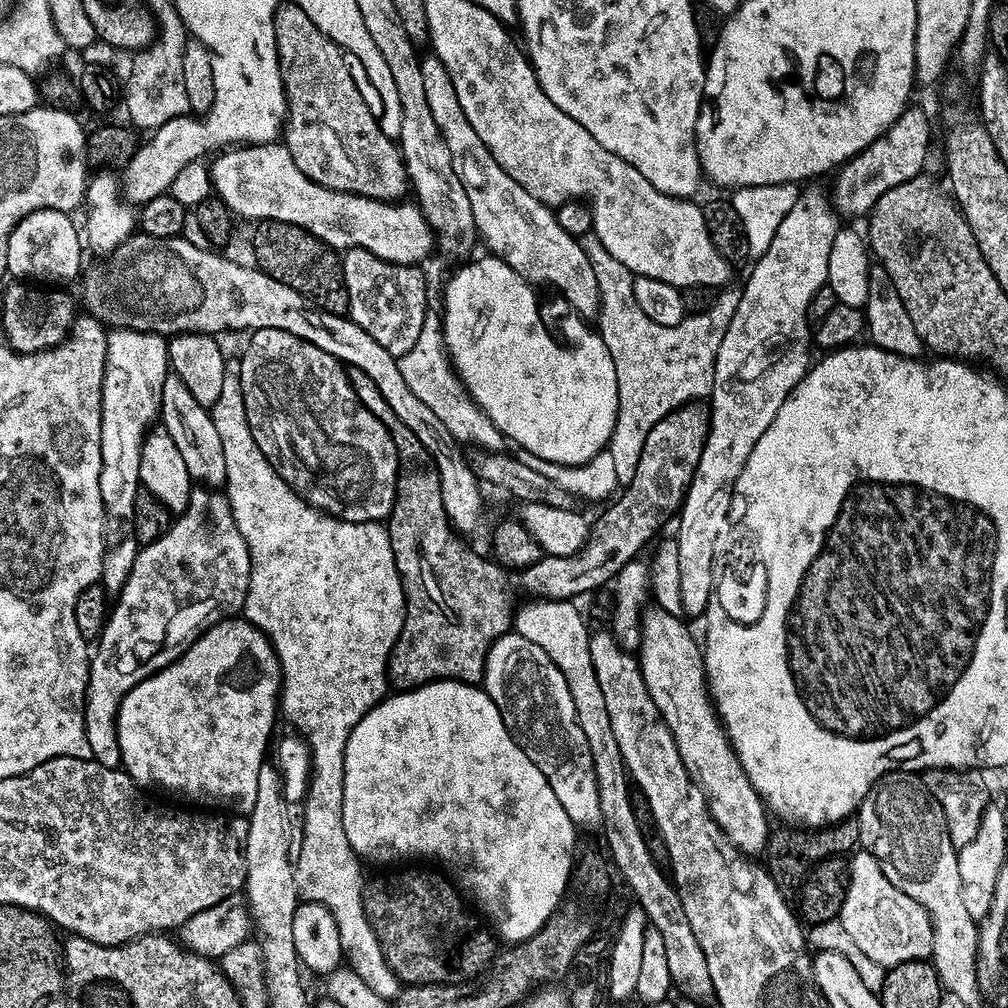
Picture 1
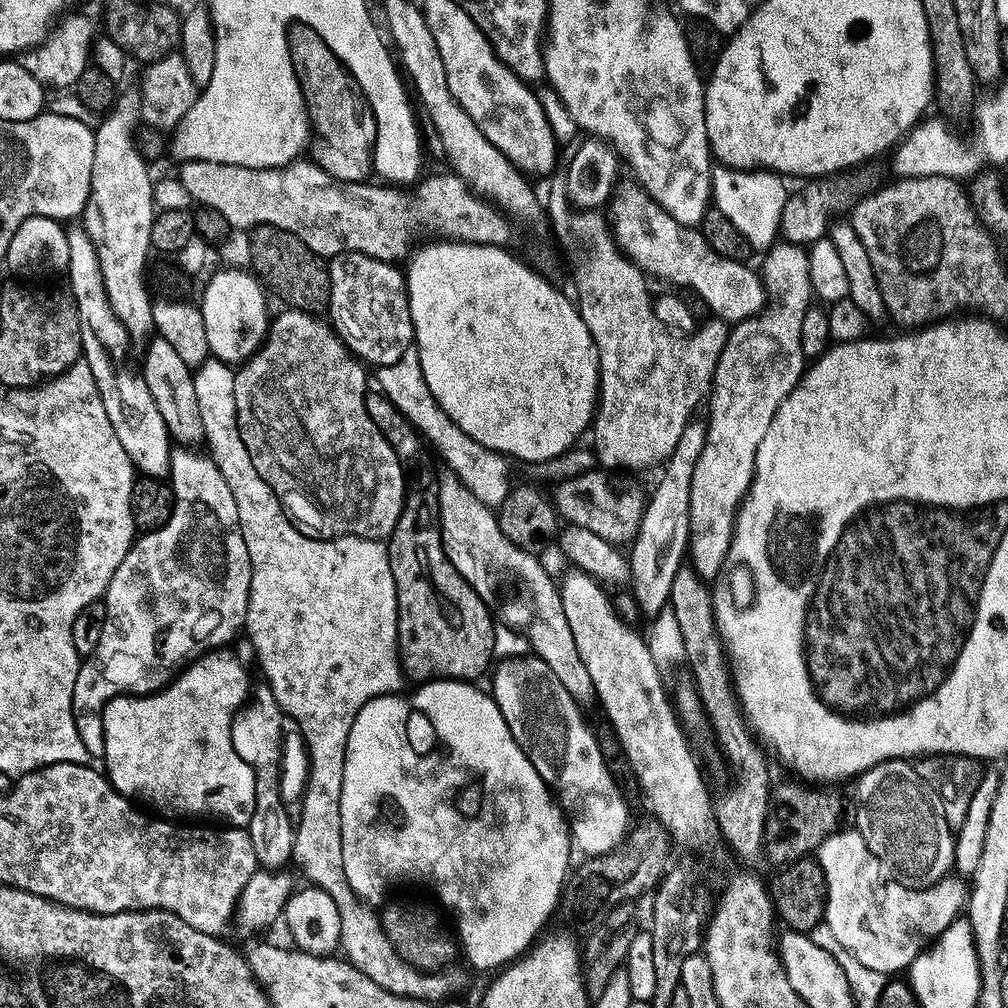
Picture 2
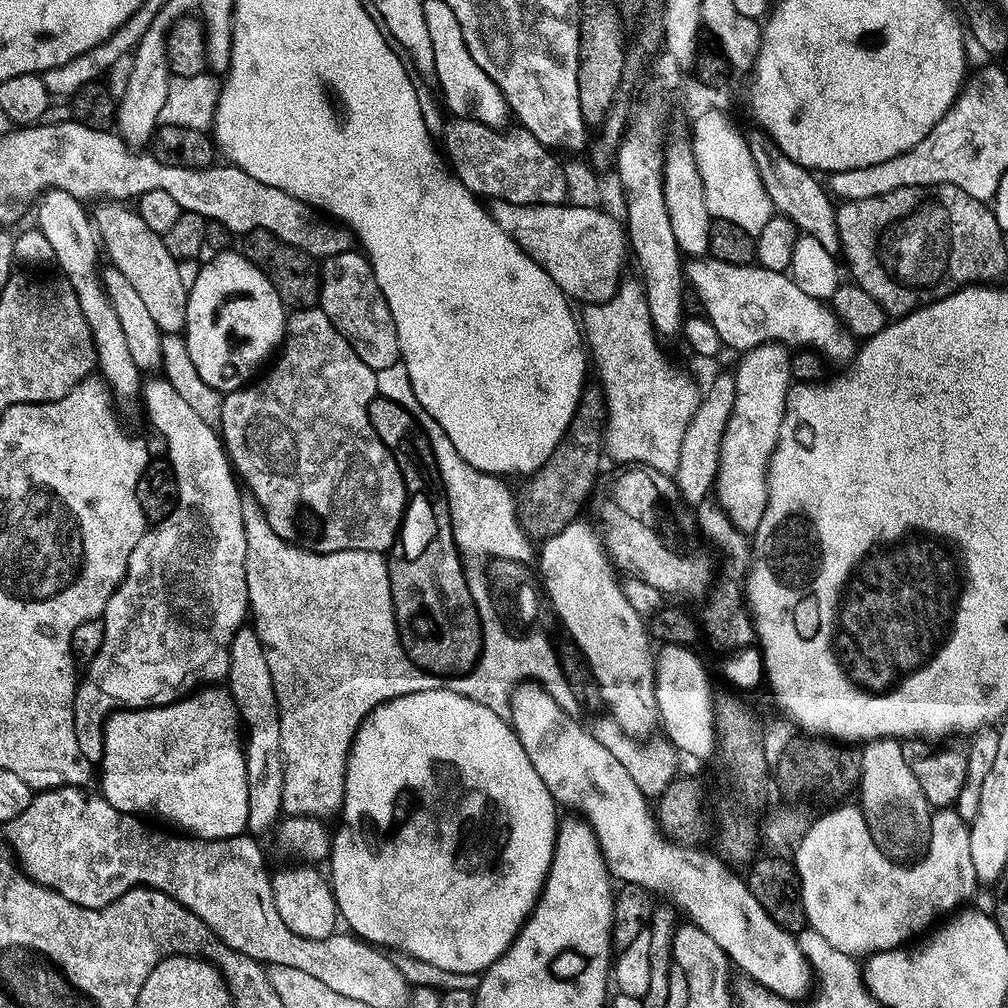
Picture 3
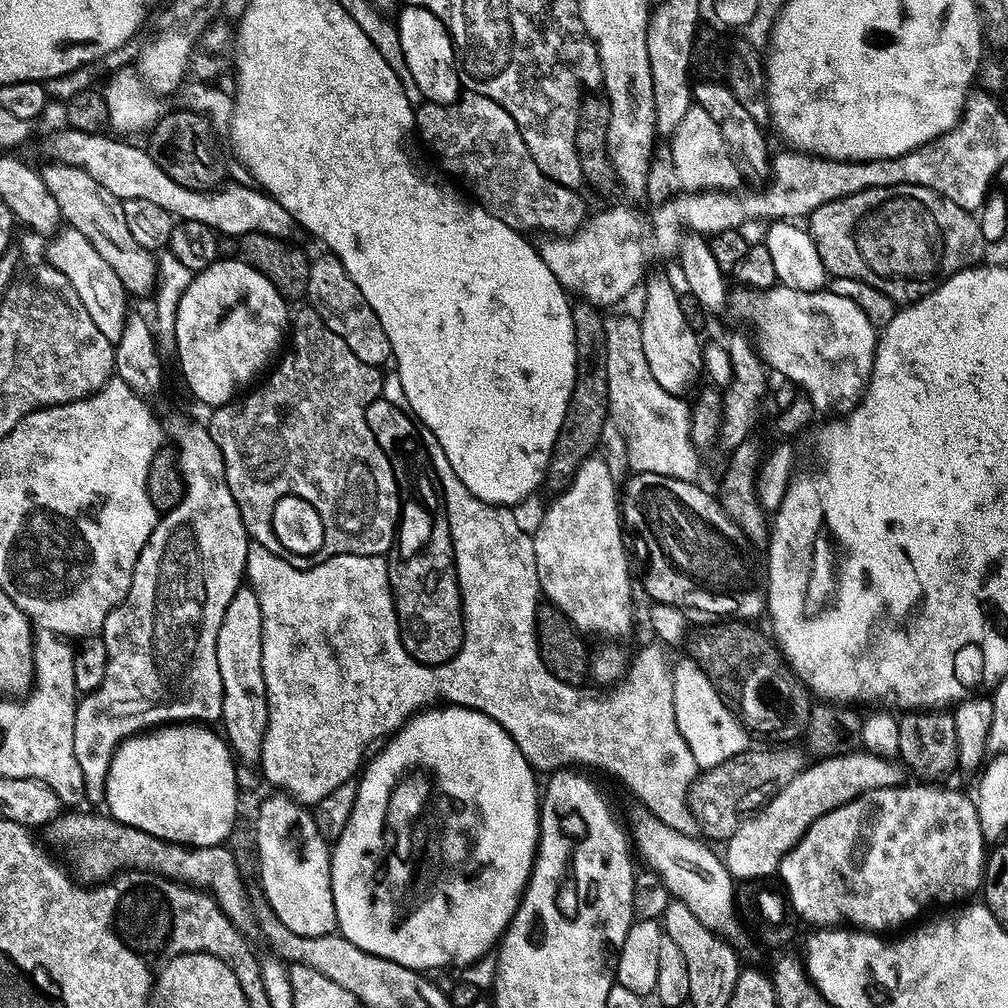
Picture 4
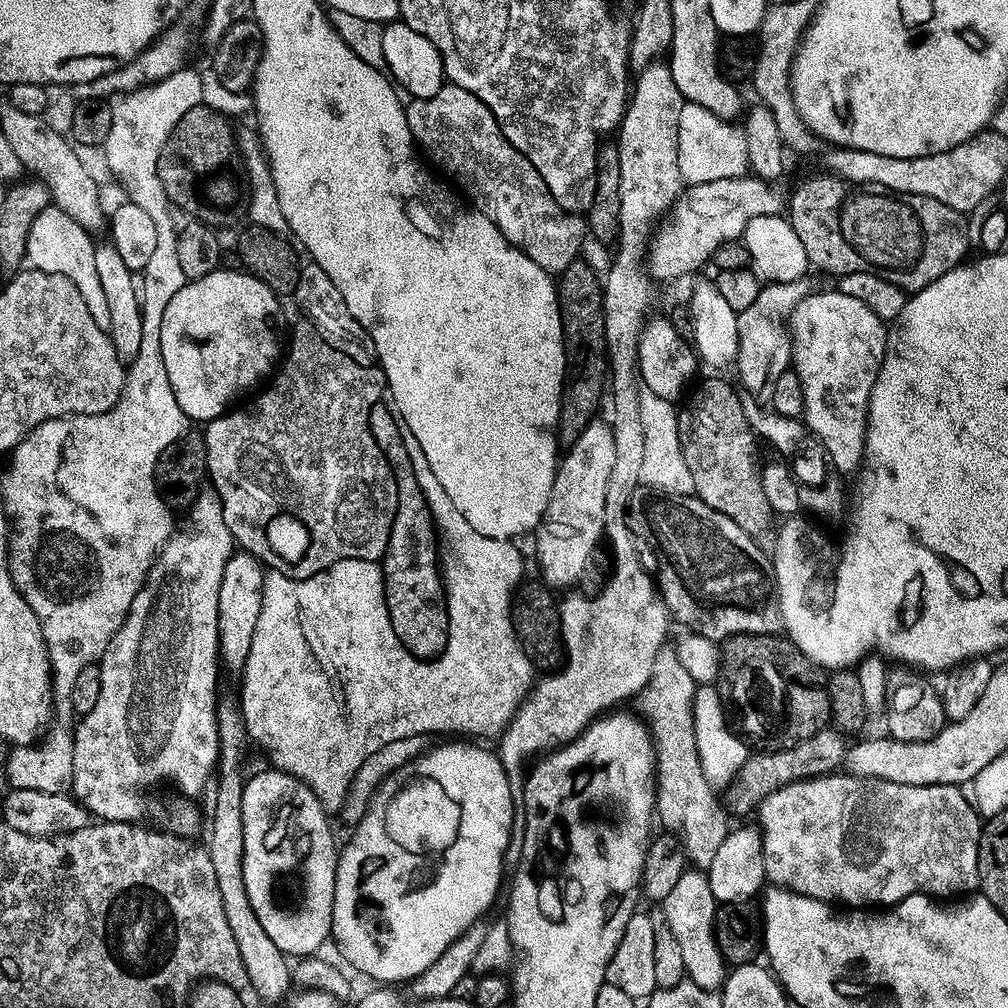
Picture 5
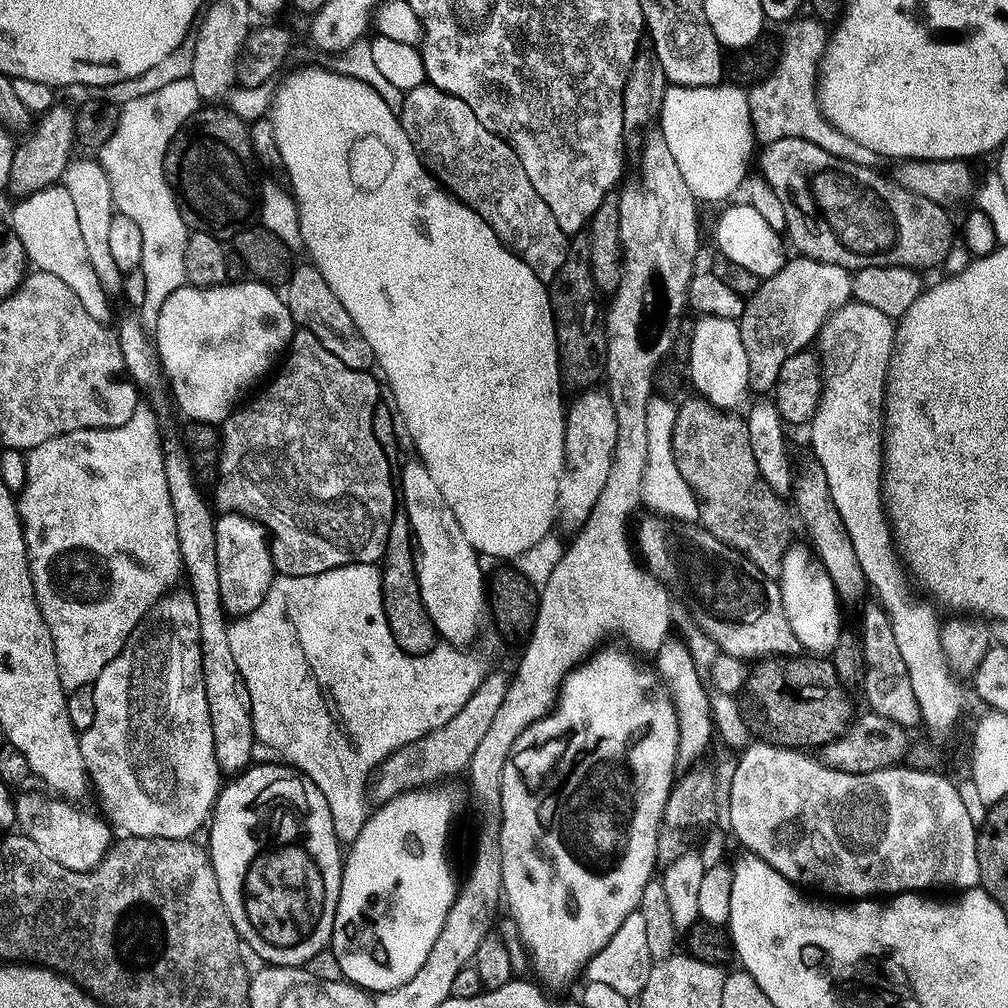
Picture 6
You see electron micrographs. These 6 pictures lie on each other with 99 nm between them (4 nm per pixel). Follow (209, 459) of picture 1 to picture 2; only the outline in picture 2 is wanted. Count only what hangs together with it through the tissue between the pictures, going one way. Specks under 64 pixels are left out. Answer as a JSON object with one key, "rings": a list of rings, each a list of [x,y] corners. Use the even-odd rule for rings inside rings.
{"rings":[[[156,338],[156,341],[148,348],[144,356],[144,369],[142,375],[154,402],[158,402],[158,410],[166,422],[168,431],[173,441],[182,443],[184,446],[196,446],[205,439],[206,420],[202,415],[202,400],[196,397],[197,385],[194,383],[193,369],[189,368],[186,362],[163,338]]]}

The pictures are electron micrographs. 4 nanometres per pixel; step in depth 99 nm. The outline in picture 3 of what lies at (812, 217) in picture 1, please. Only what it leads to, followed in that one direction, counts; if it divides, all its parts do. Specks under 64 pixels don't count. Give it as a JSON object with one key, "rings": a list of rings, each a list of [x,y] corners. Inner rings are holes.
{"rings":[[[773,342],[749,349],[740,360],[734,370],[735,402],[721,441],[714,496],[720,502],[742,500],[743,514],[758,518],[768,501],[768,464],[776,448],[785,399],[792,385],[791,355],[783,345]]]}

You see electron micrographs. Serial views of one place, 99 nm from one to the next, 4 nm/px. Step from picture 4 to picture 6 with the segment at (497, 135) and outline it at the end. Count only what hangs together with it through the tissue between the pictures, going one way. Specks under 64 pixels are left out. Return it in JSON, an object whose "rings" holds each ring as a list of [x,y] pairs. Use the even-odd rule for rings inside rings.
{"rings":[[[427,82],[405,91],[399,118],[424,169],[457,200],[477,212],[539,280],[551,282],[562,270],[562,262],[566,262],[570,240],[554,222],[550,206],[534,190],[515,150],[501,136],[486,130],[462,98],[454,98],[454,94],[446,94]]]}

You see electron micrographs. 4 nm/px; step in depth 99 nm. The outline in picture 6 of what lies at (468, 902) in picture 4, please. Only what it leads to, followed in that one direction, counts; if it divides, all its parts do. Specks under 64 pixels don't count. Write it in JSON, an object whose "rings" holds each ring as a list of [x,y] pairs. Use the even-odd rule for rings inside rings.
{"rings":[[[425,786],[413,788],[410,792],[400,792],[392,800],[385,800],[379,805],[380,808],[369,815],[368,820],[362,826],[358,838],[352,841],[342,860],[342,871],[340,874],[340,901],[336,907],[336,917],[332,927],[332,942],[330,949],[334,958],[338,958],[341,977],[349,984],[356,984],[369,994],[379,994],[386,990],[394,990],[402,986],[426,962],[430,954],[430,946],[434,946],[434,938],[442,930],[446,922],[446,914],[454,902],[458,891],[458,880],[452,877],[452,864],[448,861],[448,831],[452,828],[452,819],[456,816],[456,796],[448,786]]]}

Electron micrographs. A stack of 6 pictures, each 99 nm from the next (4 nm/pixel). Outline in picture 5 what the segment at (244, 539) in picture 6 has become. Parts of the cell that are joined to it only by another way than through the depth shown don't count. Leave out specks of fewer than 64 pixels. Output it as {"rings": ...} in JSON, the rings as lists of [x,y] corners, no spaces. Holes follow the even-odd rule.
{"rings":[[[236,550],[226,562],[226,570],[222,574],[222,590],[218,598],[218,638],[220,639],[220,655],[222,664],[230,671],[239,673],[250,654],[250,642],[254,642],[254,630],[258,626],[258,618],[262,610],[262,594],[264,593],[264,574],[266,568],[251,552]]]}

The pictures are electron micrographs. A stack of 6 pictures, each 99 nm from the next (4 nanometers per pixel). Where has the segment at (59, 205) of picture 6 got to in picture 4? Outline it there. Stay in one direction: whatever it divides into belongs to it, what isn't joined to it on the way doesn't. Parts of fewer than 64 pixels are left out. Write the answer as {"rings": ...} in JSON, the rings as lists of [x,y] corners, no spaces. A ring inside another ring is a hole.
{"rings":[[[71,227],[65,232],[65,236],[56,234],[49,239],[53,240],[48,244],[47,263],[70,278],[70,286],[78,290],[78,298],[82,298],[82,306],[86,306],[90,318],[94,318],[94,326],[98,326],[98,330],[102,330],[102,334],[110,338],[112,345],[116,345],[130,316],[128,304],[124,301],[124,284],[118,278],[118,274],[114,274],[110,262],[106,262],[106,258],[102,258],[102,254],[94,250],[92,243],[82,233]]]}

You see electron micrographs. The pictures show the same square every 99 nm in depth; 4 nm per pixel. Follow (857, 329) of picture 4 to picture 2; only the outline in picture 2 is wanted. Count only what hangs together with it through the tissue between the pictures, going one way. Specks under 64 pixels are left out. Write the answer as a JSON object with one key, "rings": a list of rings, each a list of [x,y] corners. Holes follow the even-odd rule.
{"rings":[[[633,186],[625,192],[617,191],[611,201],[611,234],[616,247],[645,274],[653,272],[672,284],[685,284],[693,288],[708,303],[708,308],[725,322],[739,322],[757,315],[765,307],[766,295],[761,277],[751,272],[739,259],[719,256],[704,241],[703,235],[696,234],[692,248],[684,237],[685,229],[665,212],[647,192]]]}

